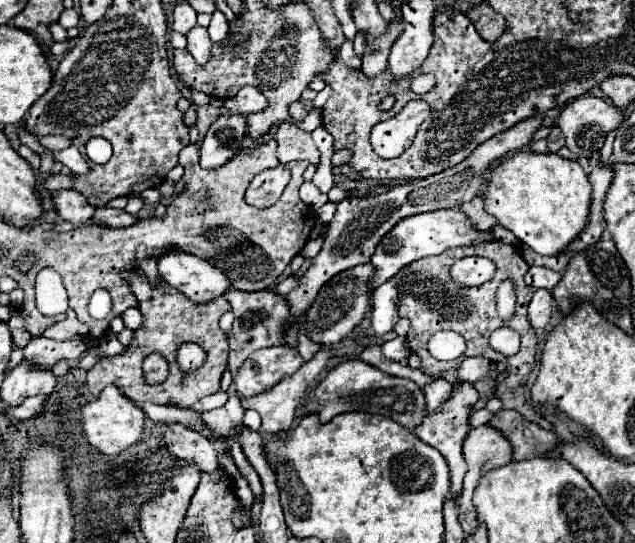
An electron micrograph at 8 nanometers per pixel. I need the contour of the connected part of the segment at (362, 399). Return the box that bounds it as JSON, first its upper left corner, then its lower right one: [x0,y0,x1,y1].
[301,359,425,431]

